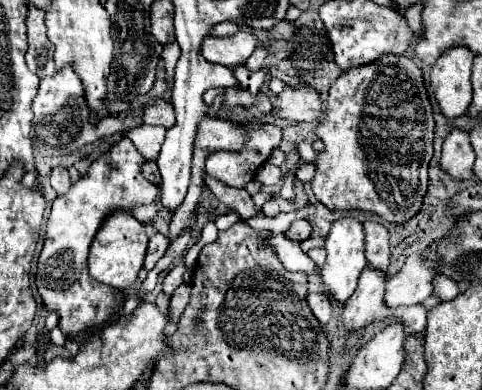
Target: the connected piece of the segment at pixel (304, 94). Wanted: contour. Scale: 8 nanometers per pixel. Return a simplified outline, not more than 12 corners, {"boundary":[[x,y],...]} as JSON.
{"boundary":[[285,87],[273,111],[291,121],[319,121],[315,89]]}

